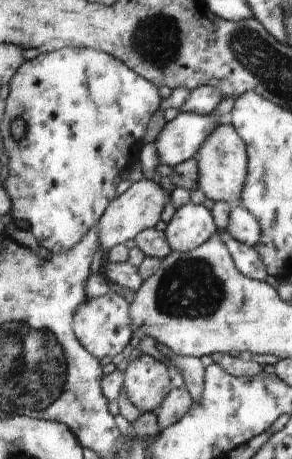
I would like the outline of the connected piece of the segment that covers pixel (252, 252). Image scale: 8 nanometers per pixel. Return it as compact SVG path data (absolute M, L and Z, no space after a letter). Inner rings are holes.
M229 232L223 235L224 244L227 245L238 269L244 276L254 280L265 280L269 275L263 260L255 248L238 242Z

